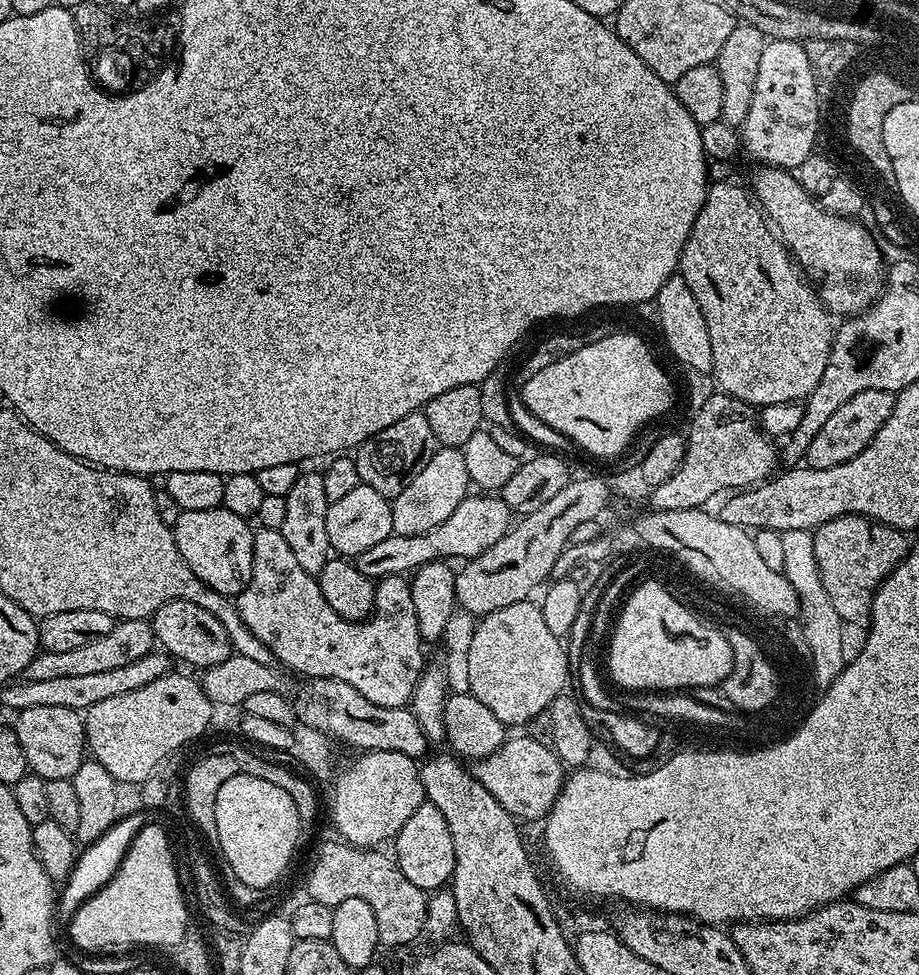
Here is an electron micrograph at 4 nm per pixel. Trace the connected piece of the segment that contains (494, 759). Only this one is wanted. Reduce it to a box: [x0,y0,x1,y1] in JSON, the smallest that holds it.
[470,734,566,821]

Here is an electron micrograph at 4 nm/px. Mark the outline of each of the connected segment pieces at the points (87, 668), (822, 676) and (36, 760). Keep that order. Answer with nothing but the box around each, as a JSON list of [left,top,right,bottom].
[[22,620,156,682],[780,530,846,686],[14,706,86,780]]

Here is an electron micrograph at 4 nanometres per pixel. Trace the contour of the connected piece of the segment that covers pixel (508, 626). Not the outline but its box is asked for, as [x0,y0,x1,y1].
[470,599,570,726]

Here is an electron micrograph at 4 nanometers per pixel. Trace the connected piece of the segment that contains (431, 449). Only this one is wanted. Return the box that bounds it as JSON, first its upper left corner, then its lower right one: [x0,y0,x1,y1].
[354,411,437,502]

